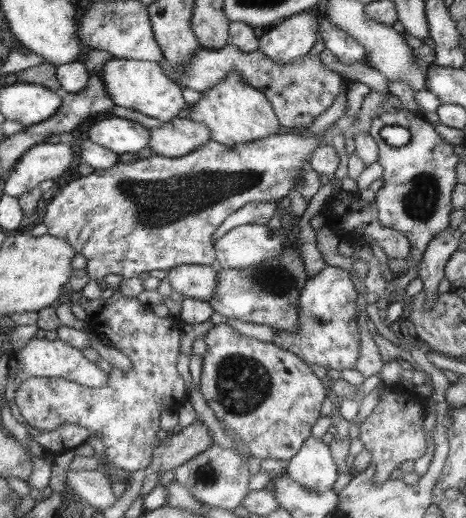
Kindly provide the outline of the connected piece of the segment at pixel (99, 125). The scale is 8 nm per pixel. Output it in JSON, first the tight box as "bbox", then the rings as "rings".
{"bbox":[86,117,148,154],"rings":[[[118,117],[97,119],[86,130],[86,136],[94,144],[107,148],[114,154],[134,154],[146,147],[148,128],[136,121]]]}

